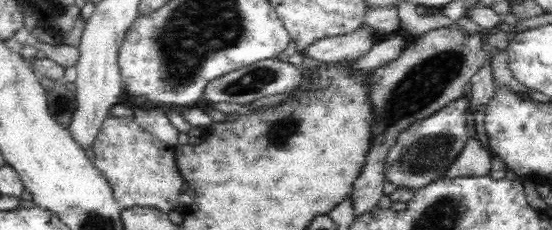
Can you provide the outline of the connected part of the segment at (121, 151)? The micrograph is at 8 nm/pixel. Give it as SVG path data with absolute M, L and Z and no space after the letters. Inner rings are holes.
M107 116L93 140L90 156L109 180L121 211L139 206L168 214L180 208L178 197L184 179L175 161L175 148L145 131L134 119Z

